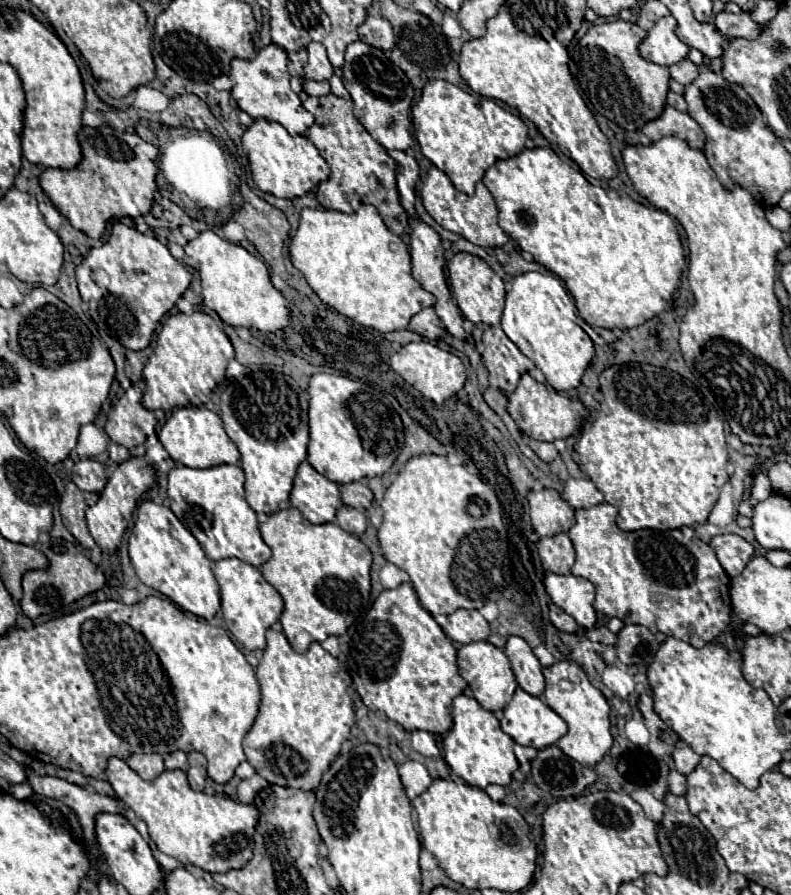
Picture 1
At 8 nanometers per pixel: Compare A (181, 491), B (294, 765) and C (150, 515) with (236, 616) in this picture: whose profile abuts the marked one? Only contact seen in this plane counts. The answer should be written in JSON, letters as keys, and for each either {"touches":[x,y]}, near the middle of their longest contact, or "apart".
{"A":{"touches":[240,560]},"B":{"touches":[265,638]},"C":{"touches":[219,593]}}

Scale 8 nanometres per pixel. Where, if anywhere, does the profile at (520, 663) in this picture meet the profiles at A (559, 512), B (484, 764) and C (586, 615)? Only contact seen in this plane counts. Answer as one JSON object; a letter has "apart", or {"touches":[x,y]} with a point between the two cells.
{"A":"apart","B":"apart","C":"apart"}

